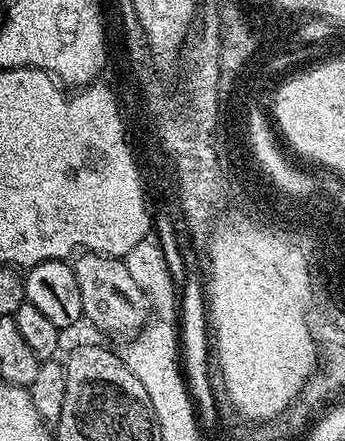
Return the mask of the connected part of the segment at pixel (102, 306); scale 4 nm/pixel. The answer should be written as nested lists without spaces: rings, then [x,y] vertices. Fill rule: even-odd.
[[[85,251],[75,256],[72,268],[74,277],[78,277],[78,293],[82,297],[83,318],[87,322],[92,323],[105,336],[117,335],[123,341],[135,339],[144,330],[150,319],[150,304],[135,277],[131,275],[129,264],[123,258]]]

